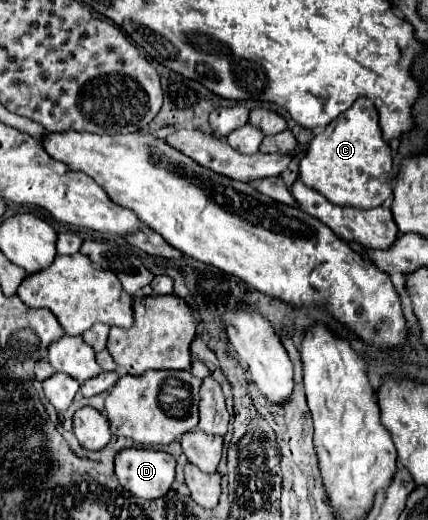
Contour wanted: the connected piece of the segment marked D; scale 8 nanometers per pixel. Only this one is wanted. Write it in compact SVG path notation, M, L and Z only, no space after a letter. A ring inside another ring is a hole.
M125 449L117 455L119 483L133 495L153 501L163 497L175 479L175 457L155 449Z

